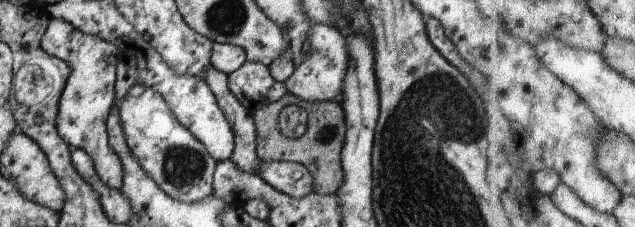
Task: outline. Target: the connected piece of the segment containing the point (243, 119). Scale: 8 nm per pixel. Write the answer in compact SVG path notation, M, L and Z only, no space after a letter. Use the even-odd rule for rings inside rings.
M212 66L204 73L204 81L215 95L234 132L234 151L230 159L245 174L257 176L260 159L256 155L256 130L251 114L229 90L228 74Z

